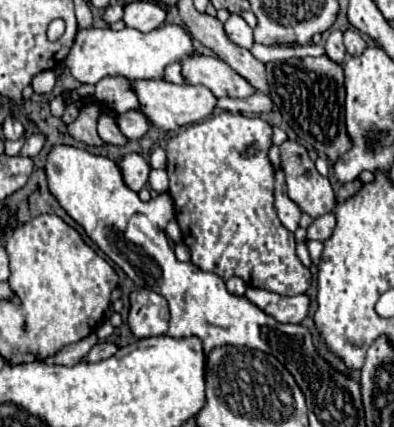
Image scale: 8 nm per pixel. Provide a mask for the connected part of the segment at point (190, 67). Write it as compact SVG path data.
M192 55L190 59L182 61L182 73L190 85L204 85L214 93L214 97L244 99L256 93L256 89L244 77L240 77L218 57Z

